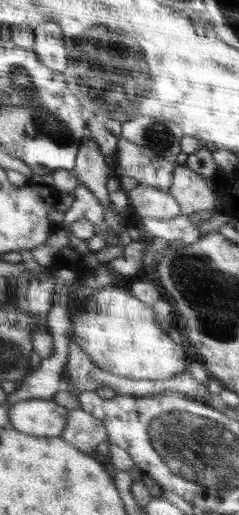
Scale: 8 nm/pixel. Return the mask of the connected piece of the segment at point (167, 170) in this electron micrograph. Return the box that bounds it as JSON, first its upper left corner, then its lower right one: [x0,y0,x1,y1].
[112,138,178,191]

